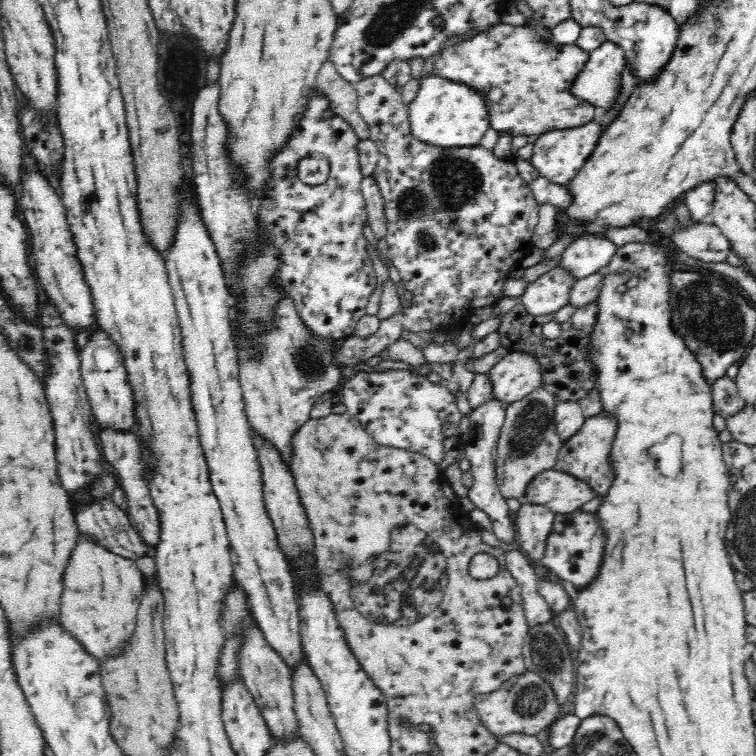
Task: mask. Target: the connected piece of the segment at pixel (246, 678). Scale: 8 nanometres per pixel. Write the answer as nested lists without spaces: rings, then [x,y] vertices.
[[[252,622],[248,626],[247,642],[240,650],[239,660],[242,681],[253,696],[256,706],[260,709],[273,740],[285,742],[285,744],[294,742],[294,738],[298,738],[300,727],[294,710],[293,675],[280,655],[272,650],[265,641],[256,622]]]

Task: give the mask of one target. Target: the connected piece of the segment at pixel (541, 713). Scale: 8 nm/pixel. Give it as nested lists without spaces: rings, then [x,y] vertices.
[[[526,669],[524,674],[510,678],[504,685],[492,693],[478,693],[473,696],[473,710],[480,724],[498,742],[508,734],[527,734],[535,736],[540,730],[548,730],[558,718],[560,706],[550,685],[538,673]]]

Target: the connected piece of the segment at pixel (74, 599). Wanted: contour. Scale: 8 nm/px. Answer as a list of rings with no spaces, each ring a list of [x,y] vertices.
[[[80,535],[64,574],[64,592],[60,598],[62,626],[100,665],[118,658],[127,652],[127,646],[136,634],[144,586],[144,575],[136,563],[116,556]]]

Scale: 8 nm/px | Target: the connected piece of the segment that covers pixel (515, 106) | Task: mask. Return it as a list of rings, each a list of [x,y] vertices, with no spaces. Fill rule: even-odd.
[[[500,24],[498,26],[494,26],[491,30],[488,30],[487,33],[478,34],[470,40],[461,41],[453,46],[450,46],[442,51],[442,54],[436,58],[436,62],[434,62],[434,68],[432,68],[432,74],[436,74],[435,76],[439,76],[440,78],[444,78],[448,81],[454,81],[458,84],[464,84],[469,86],[472,90],[475,90],[483,99],[484,106],[486,110],[488,110],[488,120],[490,120],[489,128],[494,128],[498,133],[508,133],[512,137],[514,136],[539,136],[544,134],[544,132],[548,132],[551,130],[562,130],[562,128],[572,128],[572,126],[582,126],[584,122],[588,122],[588,120],[592,120],[594,116],[598,114],[594,114],[594,110],[592,110],[592,105],[588,106],[586,102],[576,102],[576,98],[572,98],[570,94],[568,94],[568,86],[572,84],[572,81],[576,78],[576,75],[580,73],[580,70],[584,68],[585,63],[588,62],[589,55],[586,52],[582,52],[576,45],[566,45],[566,44],[558,44],[553,40],[550,42],[546,42],[543,40],[541,36],[536,34],[535,30],[532,30],[530,27],[526,27],[523,25],[511,25],[511,24]],[[494,92],[494,98],[498,100],[498,96],[500,96],[500,100],[498,102],[492,102],[490,100],[490,94]]]

